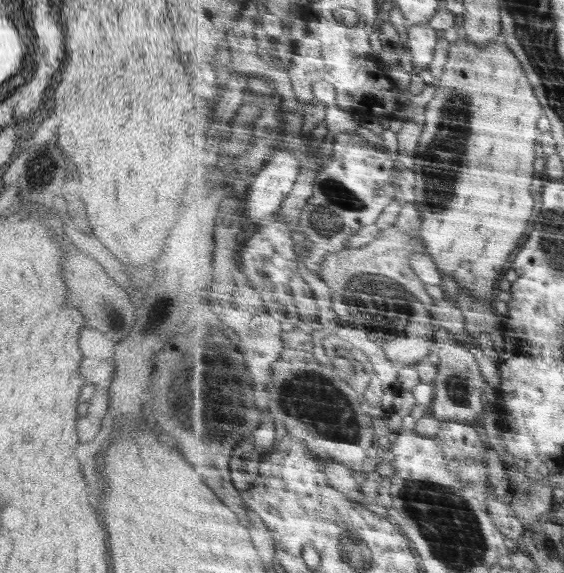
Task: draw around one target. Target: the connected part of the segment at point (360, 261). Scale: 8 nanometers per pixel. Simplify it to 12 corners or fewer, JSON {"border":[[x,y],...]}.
{"border":[[397,229],[369,245],[331,253],[326,284],[345,293],[355,275],[385,275],[433,305],[410,257],[421,237]]}

